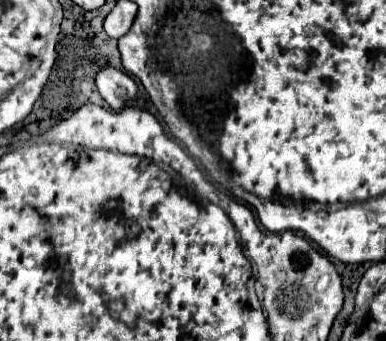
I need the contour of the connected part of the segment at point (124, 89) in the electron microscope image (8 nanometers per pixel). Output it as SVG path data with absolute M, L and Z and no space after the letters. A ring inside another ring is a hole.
M111 65L101 67L99 73L97 73L97 77L95 77L95 81L97 81L99 93L109 103L109 107L115 109L115 111L119 111L121 107L125 107L127 99L131 99L131 97L137 95L135 81L127 73L119 71L119 69L111 67Z

